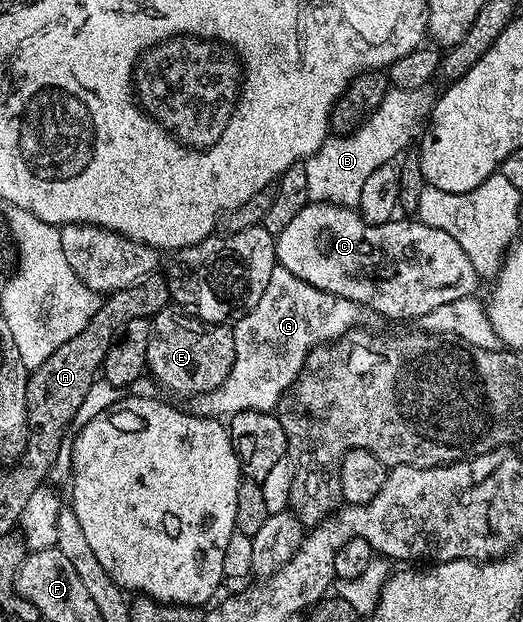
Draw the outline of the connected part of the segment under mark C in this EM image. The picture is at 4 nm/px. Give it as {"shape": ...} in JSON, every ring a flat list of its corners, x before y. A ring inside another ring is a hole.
{"shape":[[312,201,281,233,275,234,276,260,279,268,298,275,310,287,318,287,327,293,350,299,365,310,373,309,392,321,408,321,411,317,422,319,430,311,442,307,442,303,454,303,454,299,471,297,477,291,481,274,470,263,466,251,446,231,424,225,419,219,393,219,386,223,366,223,356,209,344,205,332,205,329,201]]}

